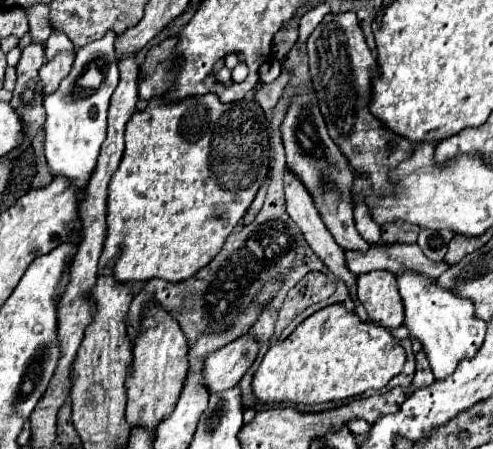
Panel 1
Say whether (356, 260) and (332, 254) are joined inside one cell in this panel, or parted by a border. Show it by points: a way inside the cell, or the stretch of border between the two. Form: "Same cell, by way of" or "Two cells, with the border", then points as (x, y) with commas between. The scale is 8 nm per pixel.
Two cells, with the border (345, 252), (346, 265), (348, 266), (348, 269), (350, 269), (350, 271), (357, 276)

